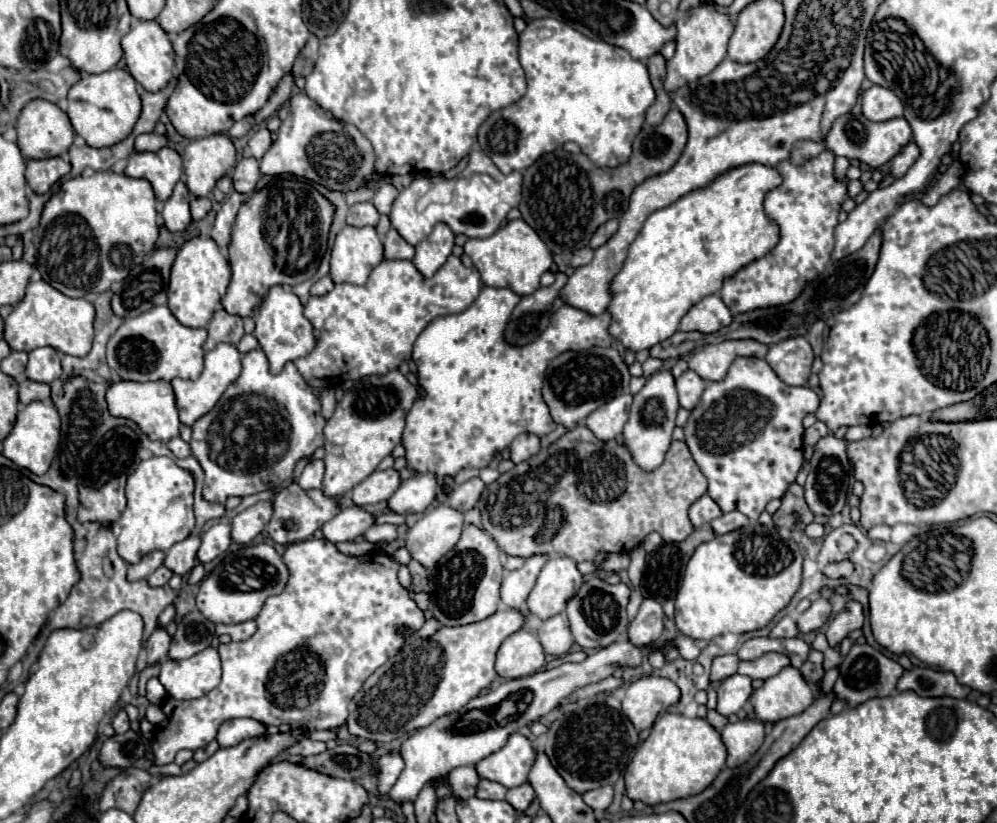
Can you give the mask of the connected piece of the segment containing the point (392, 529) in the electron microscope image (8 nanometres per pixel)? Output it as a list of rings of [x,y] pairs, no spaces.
[[[373,524],[365,534],[363,534],[363,540],[369,540],[373,544],[379,544],[379,542],[391,542],[397,538],[397,526],[393,524]]]

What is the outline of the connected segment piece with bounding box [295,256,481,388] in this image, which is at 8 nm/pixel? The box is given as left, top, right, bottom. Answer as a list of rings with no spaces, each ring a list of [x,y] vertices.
[[[449,256],[433,278],[425,278],[409,260],[383,260],[363,286],[335,284],[331,292],[309,298],[305,318],[321,332],[321,338],[313,352],[295,360],[295,366],[311,388],[397,370],[411,358],[415,340],[431,320],[463,312],[479,290],[477,270],[463,266],[457,256]]]

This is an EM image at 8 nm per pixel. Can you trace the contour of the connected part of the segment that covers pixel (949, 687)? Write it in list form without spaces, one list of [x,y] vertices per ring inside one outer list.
[[[921,666],[905,670],[897,682],[897,690],[899,692],[913,690],[921,696],[951,696],[951,698],[967,698],[967,694],[971,692],[971,688],[959,684],[953,674]]]

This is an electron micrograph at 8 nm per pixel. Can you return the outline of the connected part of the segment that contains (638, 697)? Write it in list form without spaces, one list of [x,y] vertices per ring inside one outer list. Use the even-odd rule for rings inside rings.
[[[643,676],[629,684],[623,698],[623,710],[633,726],[641,732],[651,728],[657,714],[675,704],[679,696],[681,692],[673,680],[661,676]]]

